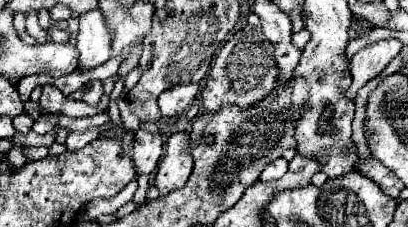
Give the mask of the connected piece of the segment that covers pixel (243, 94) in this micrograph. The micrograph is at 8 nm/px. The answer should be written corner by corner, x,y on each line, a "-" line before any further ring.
245,24
241,30
229,36
223,44
215,64
205,80
205,88
201,92
203,106
207,112
219,110
221,104
237,104
247,108
257,100
265,98
279,84
279,66
275,66
275,50
269,40
265,40
263,30
259,26

